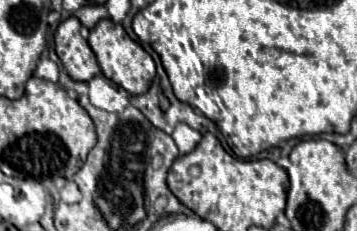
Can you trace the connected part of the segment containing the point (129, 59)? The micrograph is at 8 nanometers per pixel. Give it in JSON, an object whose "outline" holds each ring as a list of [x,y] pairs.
{"outline":[[[101,20],[97,26],[91,30],[89,36],[89,46],[97,56],[97,62],[103,70],[103,74],[113,80],[117,86],[125,88],[129,94],[145,94],[149,90],[149,84],[155,76],[155,62],[153,58],[141,48],[139,42],[129,38],[129,34],[123,30],[121,24],[113,20]]]}

